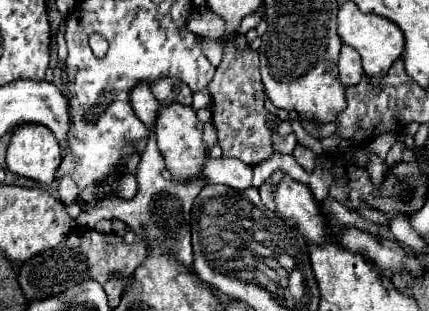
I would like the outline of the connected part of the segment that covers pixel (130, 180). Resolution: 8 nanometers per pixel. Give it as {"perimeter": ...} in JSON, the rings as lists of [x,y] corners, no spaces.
{"perimeter":[[[124,174],[120,179],[117,196],[123,200],[130,200],[137,194],[138,182],[133,174]]]}

